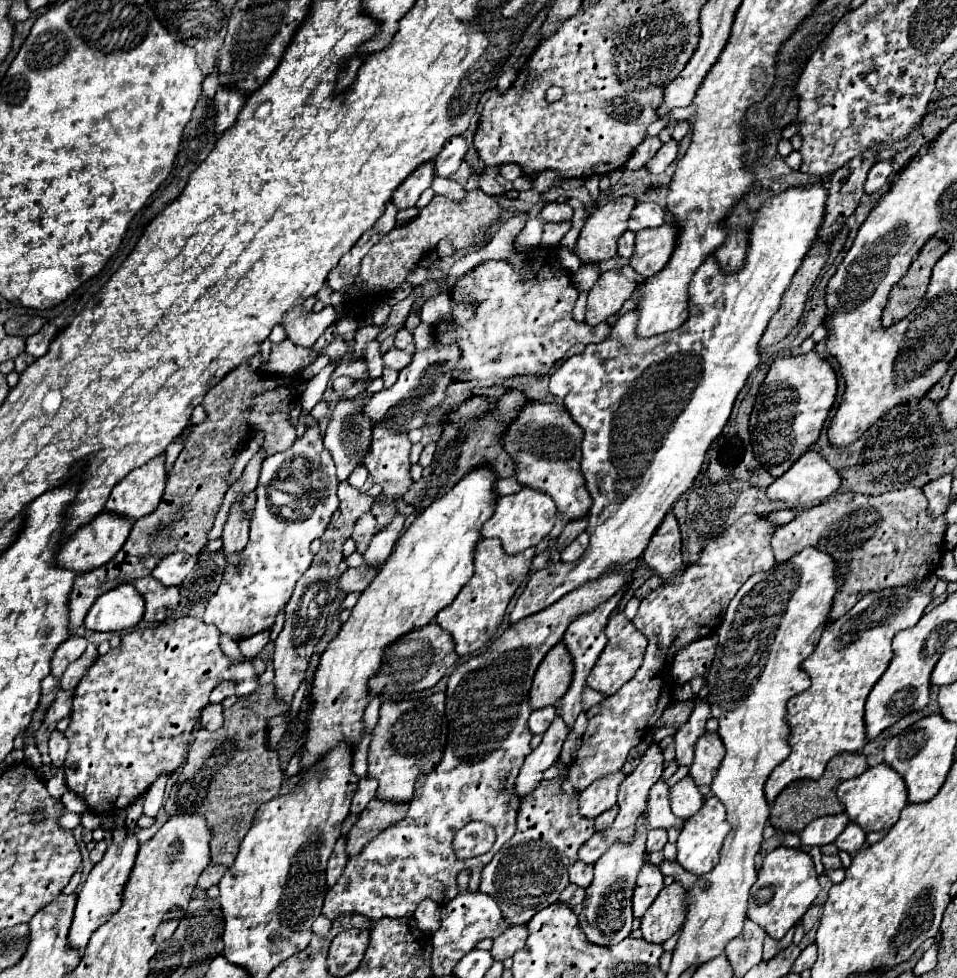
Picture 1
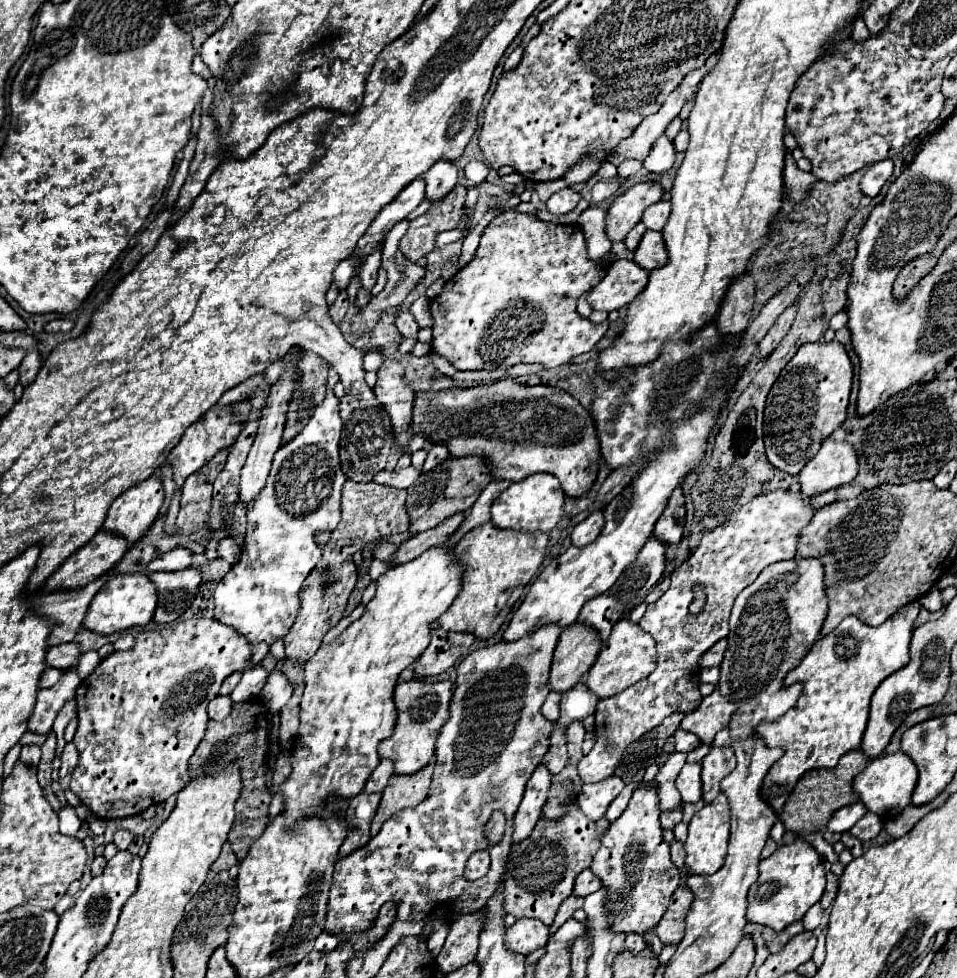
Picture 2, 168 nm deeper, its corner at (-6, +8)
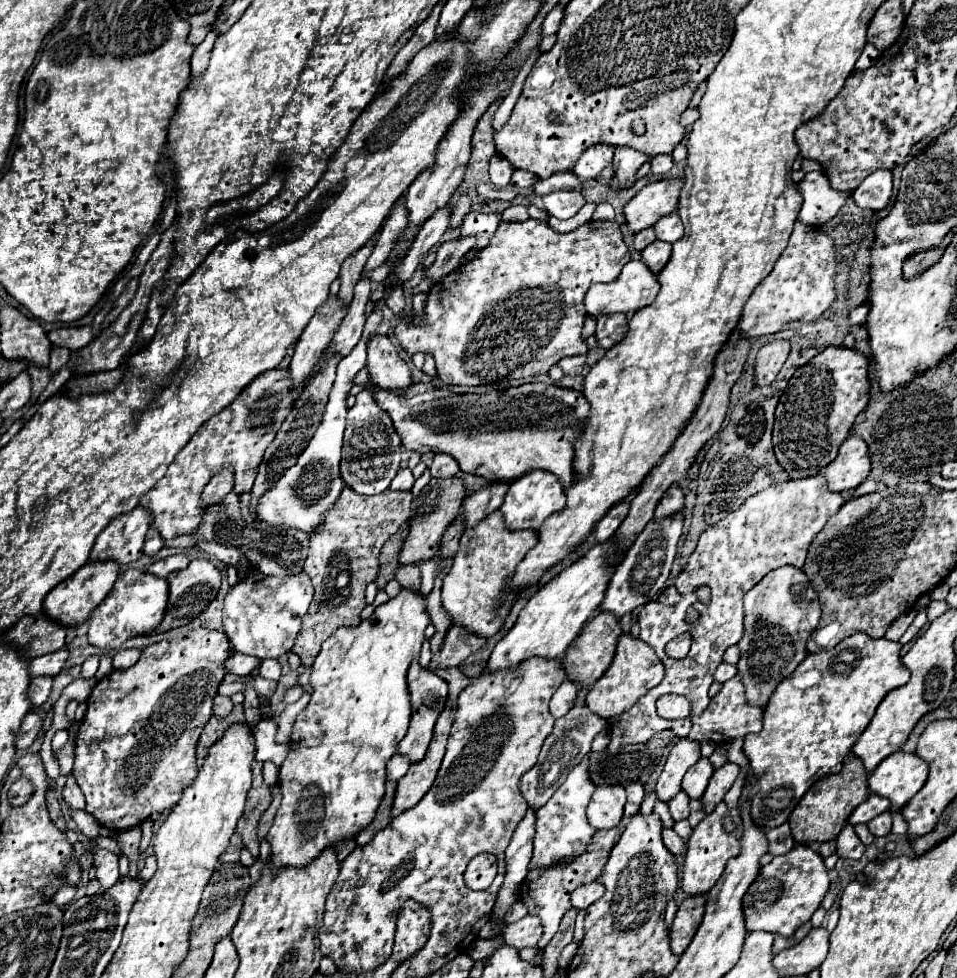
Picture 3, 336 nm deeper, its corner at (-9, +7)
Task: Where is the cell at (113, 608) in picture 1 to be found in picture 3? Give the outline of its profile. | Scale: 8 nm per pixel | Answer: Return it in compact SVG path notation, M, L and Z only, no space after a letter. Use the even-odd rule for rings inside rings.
M126 569L116 579L108 597L86 619L88 641L96 647L120 649L120 645L126 639L154 631L158 627L158 623L162 621L162 615L166 611L166 599L168 599L166 579L154 577L150 573L142 573L138 569Z

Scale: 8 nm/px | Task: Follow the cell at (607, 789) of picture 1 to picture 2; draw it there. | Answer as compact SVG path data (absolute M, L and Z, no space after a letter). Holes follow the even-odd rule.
M609 776L597 784L585 784L581 796L577 798L577 806L589 820L599 820L605 816L609 804L617 798L617 794L625 788L623 780L617 776Z

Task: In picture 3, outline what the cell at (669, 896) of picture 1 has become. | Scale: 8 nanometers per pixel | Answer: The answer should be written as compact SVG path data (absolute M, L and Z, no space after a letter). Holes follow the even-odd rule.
M692 895L686 897L678 907L674 923L670 927L670 947L674 955L682 955L682 951L688 947L690 939L694 937L694 931L698 929L698 923L702 921L704 905L706 905L704 895Z

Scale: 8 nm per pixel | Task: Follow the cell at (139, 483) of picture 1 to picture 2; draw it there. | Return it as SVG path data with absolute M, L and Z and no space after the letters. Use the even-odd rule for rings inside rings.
M151 476L149 480L125 490L109 508L103 530L125 538L129 544L137 542L155 522L163 504L163 484Z

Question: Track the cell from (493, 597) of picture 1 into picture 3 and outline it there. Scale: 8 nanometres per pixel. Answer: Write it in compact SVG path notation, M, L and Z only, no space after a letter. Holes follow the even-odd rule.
M500 511L490 513L474 529L464 531L454 563L442 583L442 607L452 623L466 627L478 637L496 635L518 599L512 587L516 565L532 547L536 547L536 543L536 531L506 531L506 527L502 527Z

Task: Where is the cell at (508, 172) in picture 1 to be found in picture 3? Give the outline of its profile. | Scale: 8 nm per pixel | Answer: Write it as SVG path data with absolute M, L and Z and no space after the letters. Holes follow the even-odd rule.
M514 171L514 175L512 175L512 181L510 181L510 185L512 187L532 187L536 183L536 177L532 175L532 173L528 173L528 171Z

